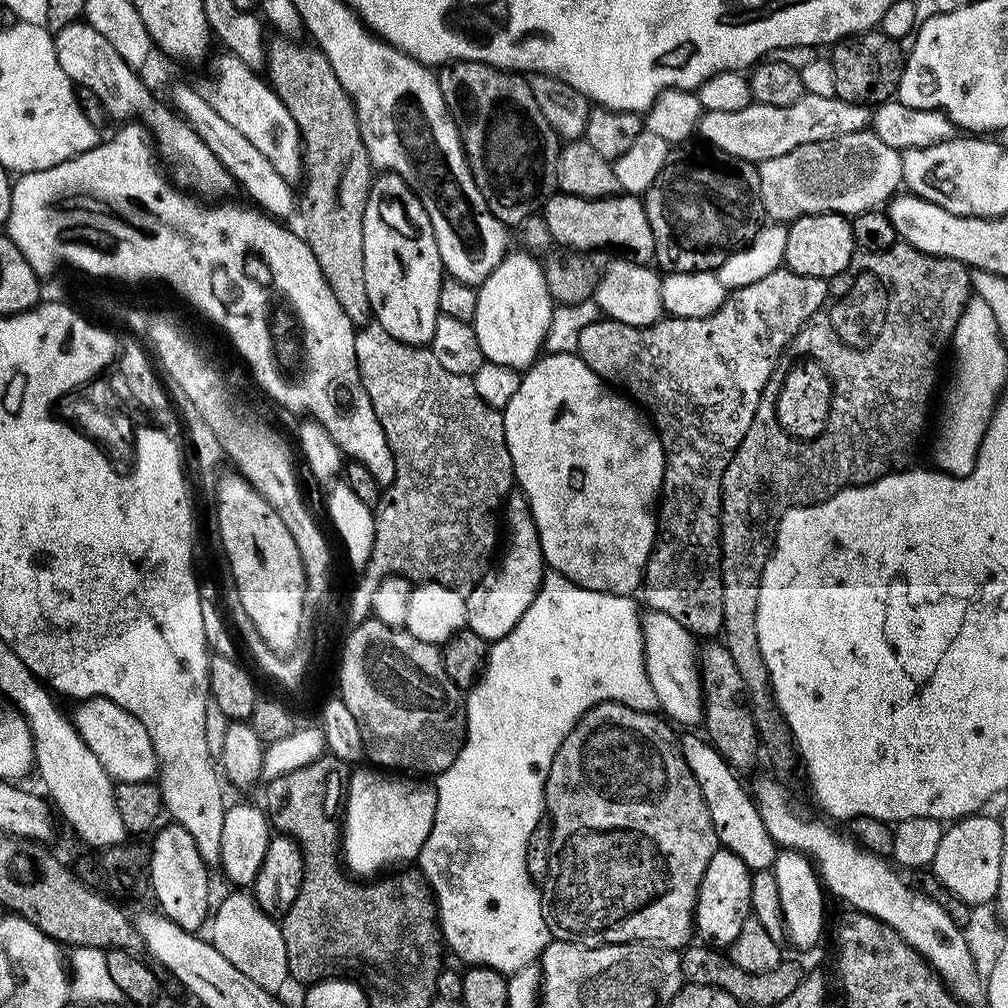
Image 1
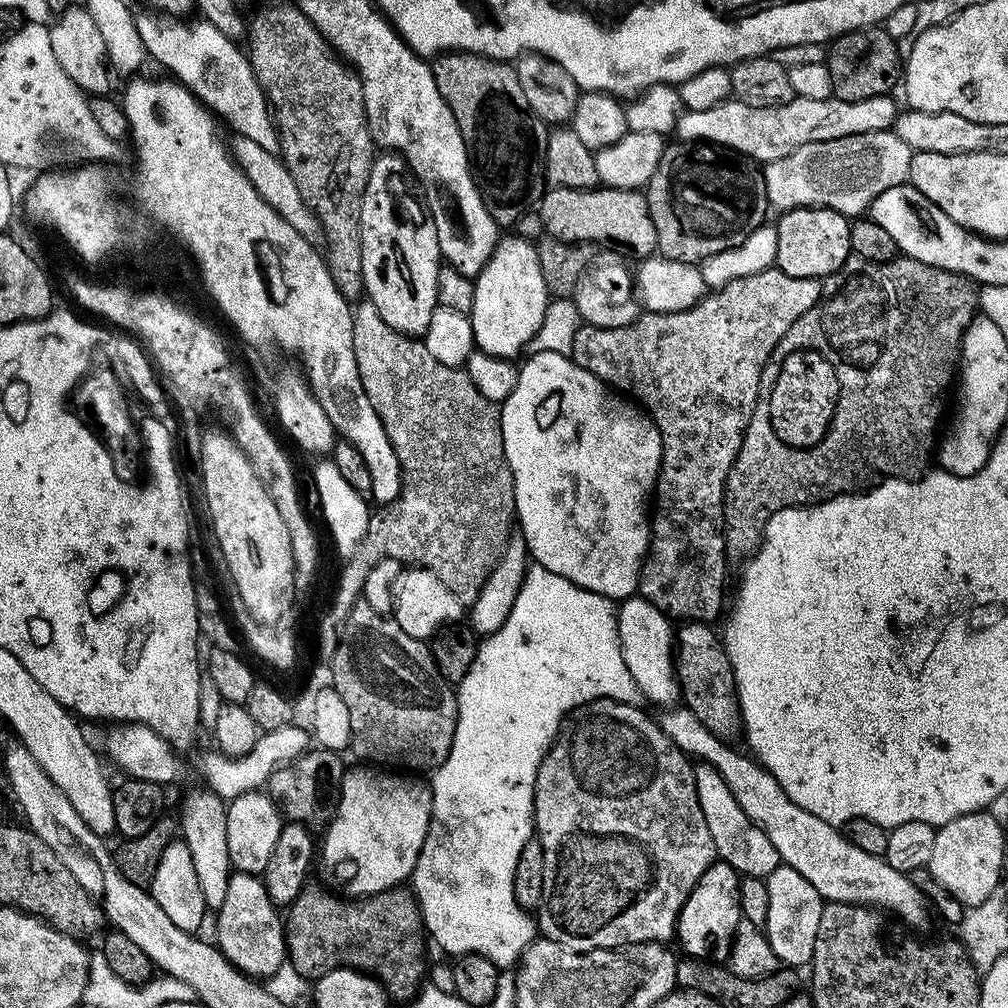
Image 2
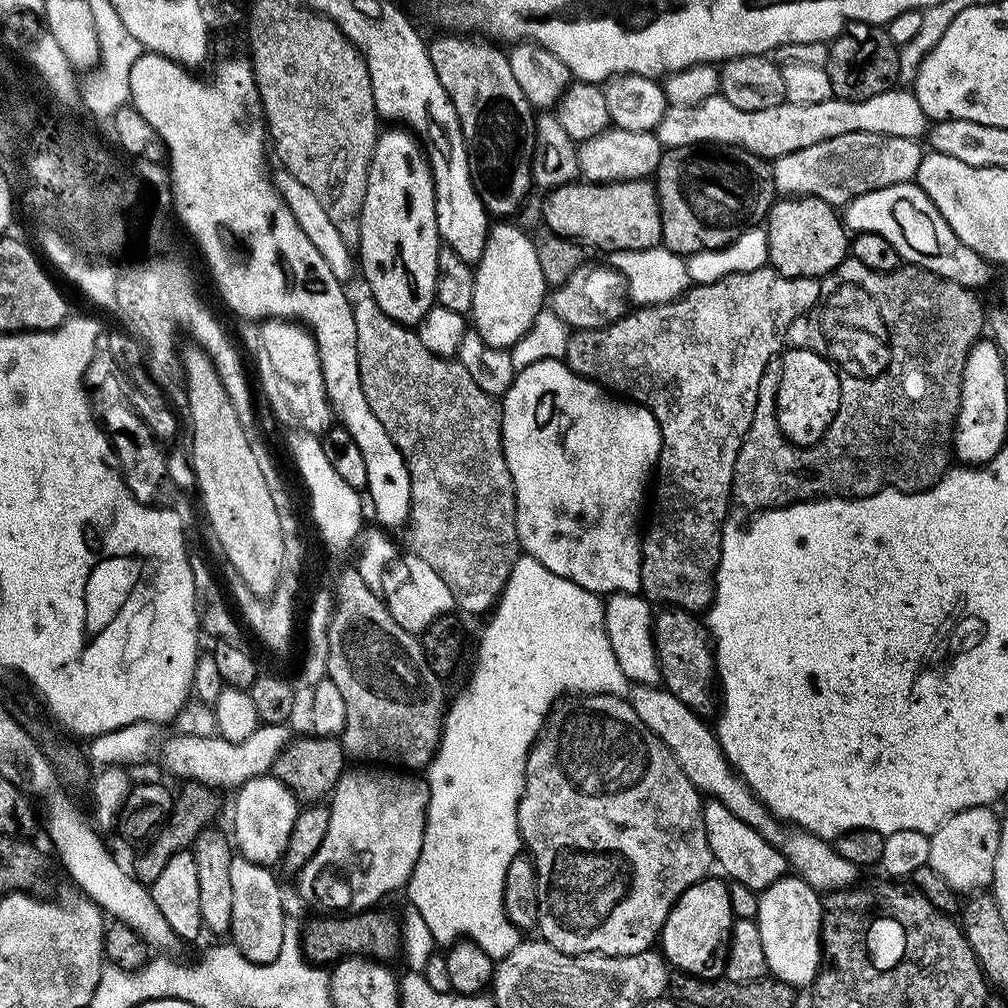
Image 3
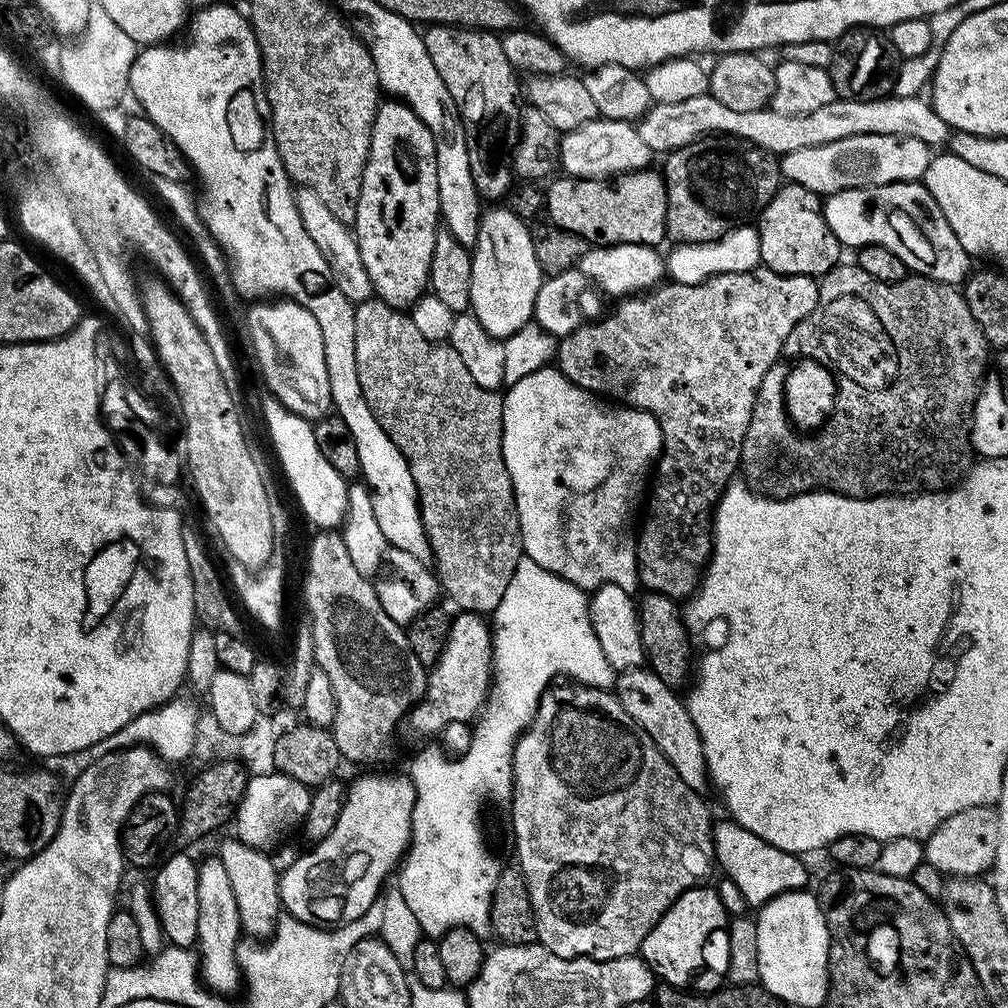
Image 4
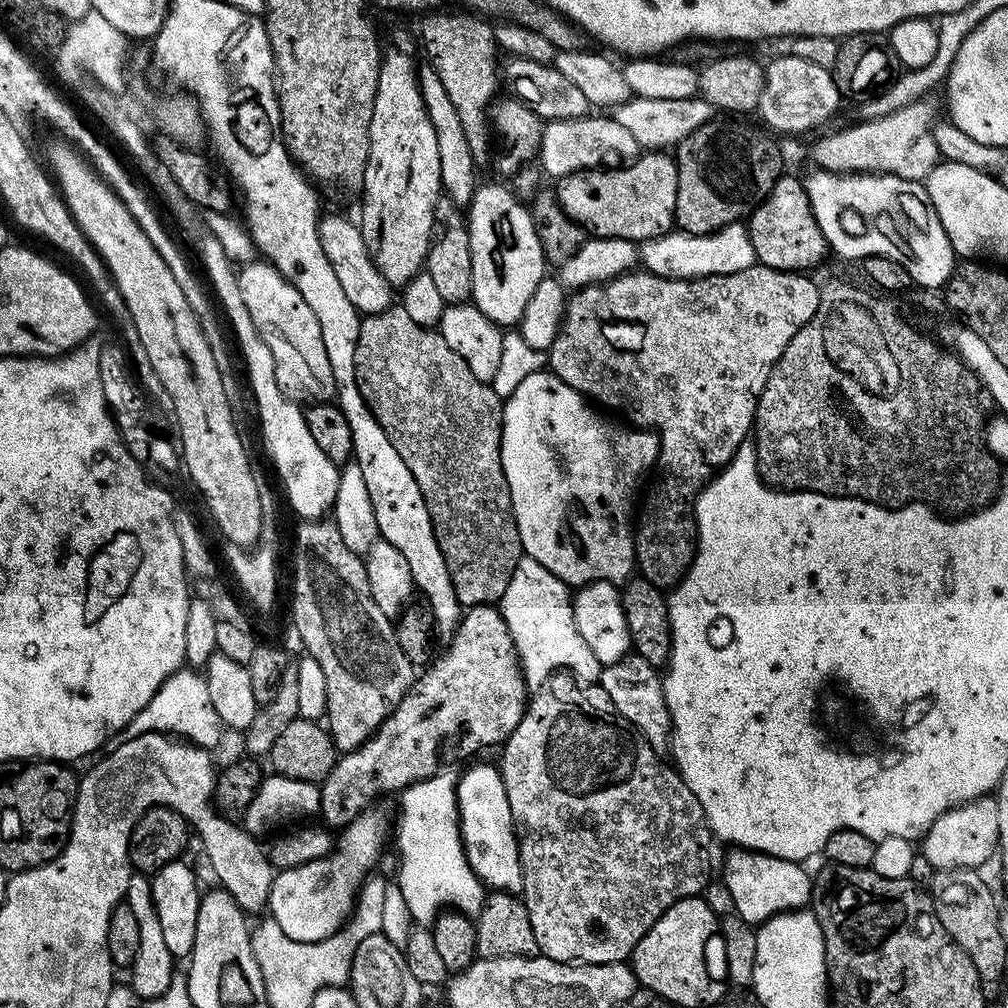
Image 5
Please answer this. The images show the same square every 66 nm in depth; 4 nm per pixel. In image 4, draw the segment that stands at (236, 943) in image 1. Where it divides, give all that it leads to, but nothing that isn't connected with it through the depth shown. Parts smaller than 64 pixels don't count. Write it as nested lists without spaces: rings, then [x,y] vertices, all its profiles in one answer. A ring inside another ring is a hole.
[[[229,838],[218,852],[218,859],[222,866],[226,866],[226,874],[230,877],[230,886],[234,886],[234,902],[238,902],[238,914],[240,915],[240,926],[243,935],[248,938],[268,938],[276,928],[276,920],[282,913],[280,902],[280,877],[278,868],[272,865],[272,860],[267,851],[251,848],[242,843],[241,840]]]

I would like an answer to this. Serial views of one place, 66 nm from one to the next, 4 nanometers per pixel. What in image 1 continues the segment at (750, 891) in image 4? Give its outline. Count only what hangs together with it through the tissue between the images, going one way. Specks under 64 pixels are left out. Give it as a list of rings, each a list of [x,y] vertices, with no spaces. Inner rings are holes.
[[[703,735],[679,737],[680,753],[686,758],[686,766],[690,766],[690,774],[698,782],[702,790],[702,798],[706,802],[706,810],[710,810],[710,822],[714,822],[716,839],[723,847],[729,848],[742,862],[746,862],[749,870],[768,870],[776,862],[778,845],[770,838],[766,826],[756,809],[756,801],[746,789],[740,785],[737,769],[731,768],[714,750]]]

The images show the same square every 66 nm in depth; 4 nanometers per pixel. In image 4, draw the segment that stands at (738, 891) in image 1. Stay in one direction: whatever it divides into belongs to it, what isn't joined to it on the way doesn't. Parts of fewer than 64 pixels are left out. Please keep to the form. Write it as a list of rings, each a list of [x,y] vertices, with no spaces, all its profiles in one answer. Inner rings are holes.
[[[715,887],[691,888],[669,906],[666,914],[662,914],[660,921],[652,927],[650,934],[646,934],[640,944],[639,955],[654,969],[655,975],[663,983],[684,990],[687,980],[700,964],[700,947],[704,937],[708,936],[712,929],[727,925],[729,920],[728,911],[722,906]]]

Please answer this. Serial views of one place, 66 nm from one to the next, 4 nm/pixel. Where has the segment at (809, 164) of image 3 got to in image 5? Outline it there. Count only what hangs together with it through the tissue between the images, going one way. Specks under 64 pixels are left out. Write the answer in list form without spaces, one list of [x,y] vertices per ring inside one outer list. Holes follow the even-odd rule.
[[[928,102],[911,104],[889,116],[859,123],[830,133],[813,146],[812,160],[817,169],[841,174],[887,174],[924,182],[941,159],[942,153],[932,136],[934,119]]]

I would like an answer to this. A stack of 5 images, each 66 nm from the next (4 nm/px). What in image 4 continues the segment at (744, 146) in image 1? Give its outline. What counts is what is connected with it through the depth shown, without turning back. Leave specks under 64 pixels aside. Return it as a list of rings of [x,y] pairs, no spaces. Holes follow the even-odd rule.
[[[710,94],[698,98],[686,98],[683,102],[653,103],[636,124],[646,146],[653,154],[667,154],[676,148],[713,134],[727,137],[737,136],[748,140],[767,152],[783,154],[790,150],[806,150],[806,146],[822,146],[826,142],[838,142],[838,138],[850,138],[858,134],[890,134],[891,136],[913,136],[924,144],[947,145],[950,129],[933,110],[923,95],[889,95],[879,100],[834,99],[829,105],[821,106],[800,116],[787,116],[773,112],[771,107],[762,110],[729,110],[718,98]]]

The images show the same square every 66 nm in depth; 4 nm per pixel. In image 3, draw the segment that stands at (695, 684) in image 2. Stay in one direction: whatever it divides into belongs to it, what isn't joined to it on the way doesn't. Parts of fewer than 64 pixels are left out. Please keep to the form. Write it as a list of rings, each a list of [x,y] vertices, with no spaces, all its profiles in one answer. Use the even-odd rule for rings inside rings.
[[[664,606],[655,613],[652,622],[652,641],[656,647],[656,662],[660,665],[660,679],[674,698],[686,702],[690,710],[705,714],[718,704],[718,673],[716,653],[710,632],[704,629],[699,615],[681,608]]]

